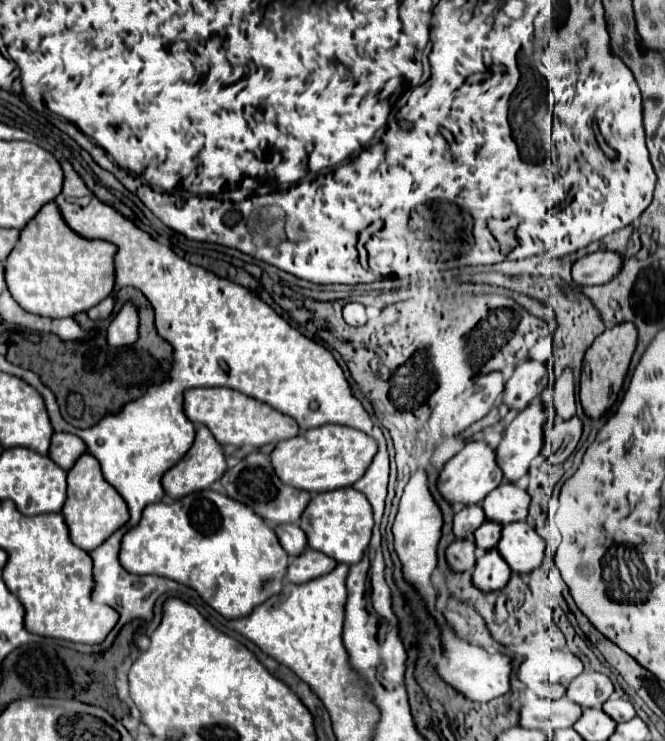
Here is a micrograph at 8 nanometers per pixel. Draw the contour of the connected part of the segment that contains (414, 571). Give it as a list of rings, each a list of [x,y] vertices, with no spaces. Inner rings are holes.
[[[418,468],[410,476],[410,480],[404,488],[392,532],[394,532],[394,540],[396,540],[396,552],[398,552],[398,556],[402,560],[402,566],[404,566],[404,576],[406,576],[406,580],[410,580],[420,590],[420,594],[428,602],[428,608],[430,608],[432,614],[434,614],[436,590],[430,582],[430,574],[436,568],[436,548],[438,548],[438,540],[440,540],[440,528],[442,528],[440,506],[434,502],[432,494],[428,490],[426,470]]]

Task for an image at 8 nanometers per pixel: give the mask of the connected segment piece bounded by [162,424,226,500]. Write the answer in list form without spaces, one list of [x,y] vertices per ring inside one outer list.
[[[198,424],[192,448],[174,468],[164,474],[162,486],[168,496],[178,500],[190,492],[206,490],[212,482],[220,480],[224,472],[226,458],[222,446],[206,426]]]

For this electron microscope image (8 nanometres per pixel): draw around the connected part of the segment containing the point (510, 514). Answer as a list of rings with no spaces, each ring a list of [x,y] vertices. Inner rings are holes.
[[[502,482],[482,502],[486,518],[494,520],[494,522],[500,522],[500,524],[526,520],[528,504],[530,504],[528,492],[520,490],[514,482]]]

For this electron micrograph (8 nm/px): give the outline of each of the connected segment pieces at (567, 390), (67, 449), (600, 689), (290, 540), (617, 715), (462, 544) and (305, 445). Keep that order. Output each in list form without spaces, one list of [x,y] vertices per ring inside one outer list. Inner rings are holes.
[[[566,368],[556,384],[554,384],[554,408],[556,414],[564,420],[572,418],[576,414],[576,398],[574,398],[574,372],[572,368]]]
[[[56,432],[52,436],[52,446],[50,446],[50,458],[64,470],[70,470],[74,462],[86,452],[84,440],[80,440],[74,434],[68,432]]]
[[[582,672],[568,684],[566,696],[582,708],[602,706],[614,692],[614,684],[606,674]]]
[[[280,524],[280,526],[276,526],[276,534],[280,538],[282,548],[290,556],[302,554],[306,550],[306,546],[308,546],[308,538],[306,538],[304,530],[298,524]]]
[[[612,698],[612,700],[608,700],[608,702],[602,706],[602,710],[604,710],[610,718],[614,718],[616,722],[626,722],[626,720],[632,720],[632,718],[636,716],[636,710],[634,710],[632,702],[622,700],[622,698]]]
[[[454,540],[446,550],[446,558],[448,558],[450,568],[456,572],[472,570],[474,562],[476,562],[474,550],[476,550],[474,540]]]
[[[318,426],[300,432],[296,438],[280,442],[272,452],[272,466],[284,484],[312,494],[352,486],[368,470],[378,444],[372,436],[348,426]]]

